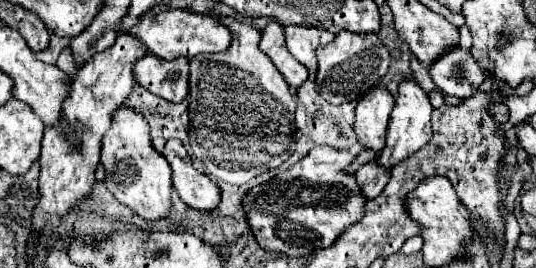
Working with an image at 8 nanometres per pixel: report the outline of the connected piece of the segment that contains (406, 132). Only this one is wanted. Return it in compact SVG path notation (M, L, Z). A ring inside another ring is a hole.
M403 79L399 83L399 91L395 95L395 107L391 111L389 119L389 133L387 133L387 145L379 155L381 165L397 165L399 161L407 159L411 153L421 149L429 137L431 137L431 103L429 95L423 91L423 87L415 79Z

